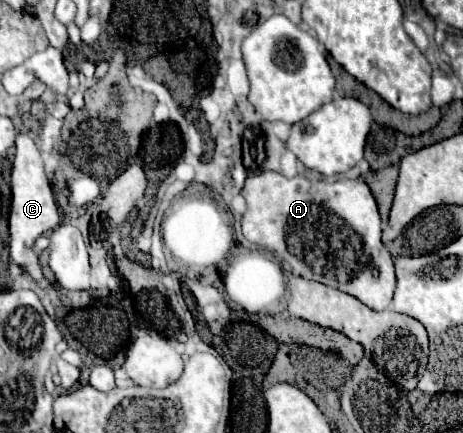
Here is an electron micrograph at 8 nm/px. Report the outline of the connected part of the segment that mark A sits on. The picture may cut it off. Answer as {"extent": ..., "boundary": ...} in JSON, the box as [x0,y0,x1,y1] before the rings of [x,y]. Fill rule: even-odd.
{"extent":[241,171,395,311],"boundary":[[[263,171],[259,175],[247,177],[243,197],[247,201],[247,209],[243,213],[241,229],[251,243],[273,251],[275,257],[291,265],[293,273],[305,279],[321,281],[339,291],[345,291],[375,311],[391,307],[395,293],[395,261],[381,243],[381,217],[375,197],[371,195],[371,189],[365,181],[311,181],[303,175],[295,175],[289,179],[277,171]]]}

